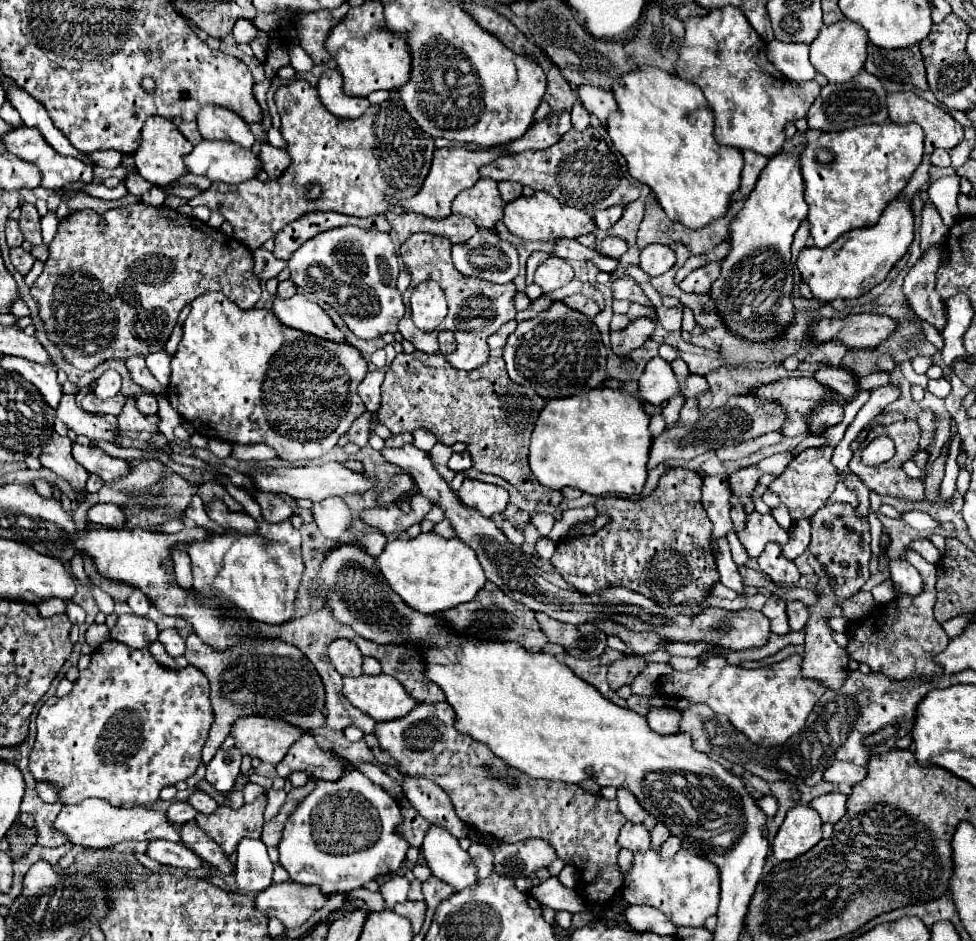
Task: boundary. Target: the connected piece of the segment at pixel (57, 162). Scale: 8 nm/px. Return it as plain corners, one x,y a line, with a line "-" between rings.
21,126
21,128
15,128
11,132
7,132
5,136
1,136
1,142
3,146
7,148
7,152
15,154
17,158
37,166
41,170
41,186
43,188
49,188
49,190
59,190
63,186
67,186
69,182
77,182
77,180
83,180
83,182
91,182
93,180
93,170
89,166
85,166
81,160
77,158
71,158
71,156
61,156
57,154
49,144
47,140
41,136
39,130
33,130
29,126

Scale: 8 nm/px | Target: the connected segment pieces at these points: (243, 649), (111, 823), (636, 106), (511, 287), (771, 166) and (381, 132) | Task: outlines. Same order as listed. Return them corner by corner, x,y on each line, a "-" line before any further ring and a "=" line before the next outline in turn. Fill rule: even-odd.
191,630
191,634
187,636
185,658
187,658
189,664
197,666
197,668
207,676
207,680
209,680
209,684
211,684
211,696
209,696
209,698
211,698
211,706
213,706
215,720
213,720
213,726
211,726
211,730
209,730
209,738
207,738
207,742
205,742
205,746
203,746
203,760
205,760
205,764
215,756
215,752
219,750
219,746
223,744
223,740
229,736
229,726
233,724
235,718
241,718
241,716
269,716
269,718
281,718
281,720
285,720
285,722
291,722
293,726
301,726
301,730
305,730
305,732
311,732
311,730
315,730
315,728
319,728
319,726
325,724
327,710
325,710
325,686
323,686
323,682
321,682
321,676
317,674
315,666
309,662
309,658
305,658
305,654
303,654
299,648
295,648
295,646
283,642
283,640
277,640
277,638
263,638
263,640
261,640
261,638
249,638
249,642
243,642
241,646
233,646
233,650
215,652
215,650
209,650
209,646
205,646
205,642
201,642
201,640
197,638
197,634
193,634
193,630
=
87,798
79,804
63,806
57,820
53,822
53,830
65,834
67,842
79,844
85,848
107,848
111,844
123,842
123,840
171,840
179,842
179,830
175,830
173,824
167,822
167,816
155,810
149,810
145,806
133,806
133,808
121,808
121,806
109,806
101,798
=
637,68
631,74
625,74
617,86
613,86
613,94
619,104
619,112
611,114
607,120
609,138
627,160
629,174
655,192
657,202
665,210
667,218
693,230
723,218
725,210
729,210
733,194
739,190
743,154
735,148
717,144
713,138
713,110
709,110
703,92
695,84
685,82
675,74
655,68
=
413,234
409,240
405,240
401,244
401,258
405,264
405,270
411,276
411,286
409,290
403,294
403,302
406,304
406,310
401,322
399,322
399,332
403,334
405,340
409,340
417,350
433,354
439,350
437,346
437,334
441,330
449,330
455,336
457,342
457,350
447,356
449,364
459,368
459,370
475,370
479,366
483,366
489,358
489,344
487,338
491,334
495,334
505,322
513,320
517,314
515,308
515,294
517,288
513,282
509,284
493,284
493,282
485,282
481,278
469,278
463,276
451,260
451,242
447,238
441,236
433,236
433,234
-
427,280
435,280
441,290
447,296
447,304
449,304
449,312
447,318
439,324
439,328
435,328
433,332
425,334
421,330
415,328
415,324
411,322
411,308
409,305
409,294
411,290
419,284
419,282
427,282
=
779,152
769,158
755,190
731,222
731,252
723,260
721,276
713,282
711,290
721,318
735,334
749,340
775,338
793,320
791,242
805,216
807,202
801,152
=
297,80
281,86
275,92
275,104
281,116
281,134
287,142
285,150
291,156
289,168
279,178
267,182
261,182
259,178
251,178
241,186
229,186
217,182
211,184
211,188
205,190
201,196
189,200
193,208
203,204
211,210
221,212
225,220
233,226
233,236
239,242
243,242
249,250
263,246
265,240
273,238
289,222
301,218
301,214
313,210
333,210
349,216
371,216
371,214
383,214
387,210
399,212
399,208
393,208
393,202
407,200
419,192
431,168
435,146
433,146
433,138
425,134
417,126
417,122
413,122
413,118
405,112
405,108
399,102
371,104
361,118
343,120
329,114
329,110
321,106
315,86
311,86
305,80

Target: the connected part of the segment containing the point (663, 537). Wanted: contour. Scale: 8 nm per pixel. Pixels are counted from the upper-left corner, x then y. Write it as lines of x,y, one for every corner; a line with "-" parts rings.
667,468
659,478
657,488
647,498
619,498
607,496
595,502
597,514
607,514
609,522
591,536
565,536
551,558
557,572
579,592
591,594
599,588
599,582
611,582
659,602
659,604
685,604
701,602
711,586
719,580
715,558
709,548
711,522
701,504
703,478
687,468

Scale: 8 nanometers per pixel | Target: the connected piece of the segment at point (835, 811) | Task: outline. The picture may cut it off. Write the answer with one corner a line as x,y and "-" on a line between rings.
831,792
831,794
825,794
825,796
817,796
811,802
811,806
819,812
819,816
821,816
823,822
835,824
845,814
845,800
847,800
845,794

